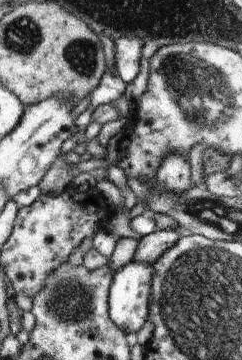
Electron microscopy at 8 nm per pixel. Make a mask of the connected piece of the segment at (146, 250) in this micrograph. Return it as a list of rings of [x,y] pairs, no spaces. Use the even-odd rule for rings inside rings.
[[[180,227],[178,229],[156,230],[140,239],[134,261],[154,265],[157,259],[170,249],[180,239]]]

